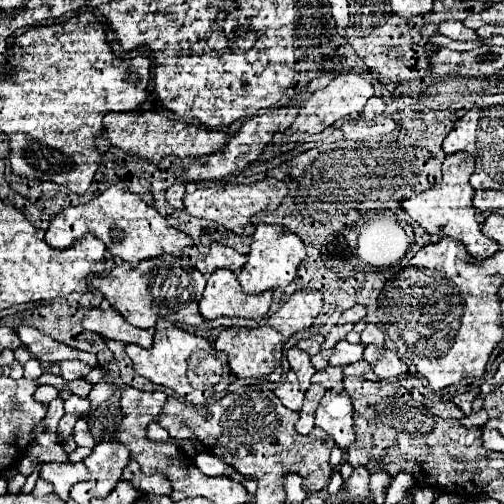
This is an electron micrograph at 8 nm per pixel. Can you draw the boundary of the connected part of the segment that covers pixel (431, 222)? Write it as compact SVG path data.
M469 153L447 155L443 161L443 179L433 189L427 189L407 201L403 201L403 209L427 231L439 237L453 237L461 241L467 253L473 259L489 259L493 253L499 251L499 245L487 239L481 233L481 225L475 221L475 207L473 207L473 187L469 185L469 177L475 171L475 159Z

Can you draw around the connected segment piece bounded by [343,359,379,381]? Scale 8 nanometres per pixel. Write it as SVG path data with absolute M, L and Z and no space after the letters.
M357 361L357 363L351 363L351 365L347 365L347 367L343 367L343 373L345 375L359 375L359 377L365 377L365 379L371 379L371 381L377 381L379 377L371 371L371 367L369 367L369 363L367 361Z

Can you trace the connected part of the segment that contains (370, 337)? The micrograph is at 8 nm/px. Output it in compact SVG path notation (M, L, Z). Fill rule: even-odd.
M367 323L367 329L365 329L363 335L361 335L361 343L363 343L363 345L373 343L373 345L383 347L383 343L385 343L385 335L383 335L383 331L381 331L377 325Z

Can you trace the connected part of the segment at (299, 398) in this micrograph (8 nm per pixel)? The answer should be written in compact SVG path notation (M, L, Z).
M285 381L279 383L275 389L275 395L281 399L281 403L291 409L291 411L301 411L303 405L303 393L299 391L299 383L297 381Z

